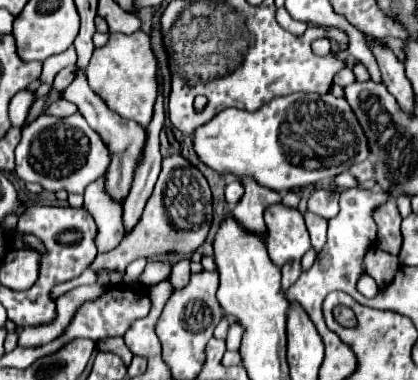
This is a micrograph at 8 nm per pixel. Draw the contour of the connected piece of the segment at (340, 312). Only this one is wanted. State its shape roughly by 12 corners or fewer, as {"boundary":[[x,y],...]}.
{"boundary":[[336,307],[334,317],[340,325],[356,325],[354,311],[348,307]]}

